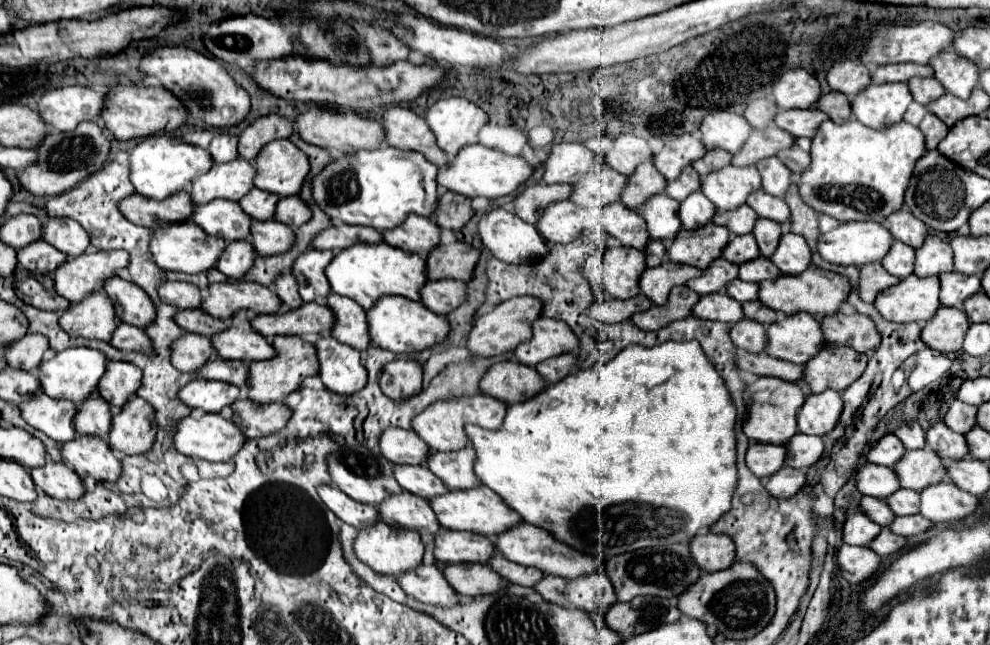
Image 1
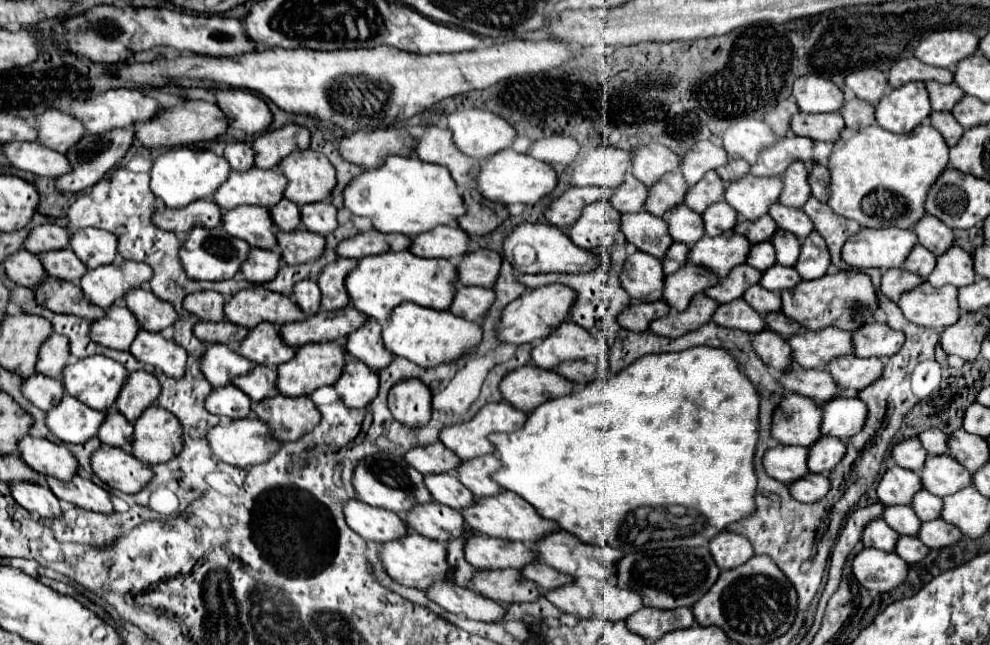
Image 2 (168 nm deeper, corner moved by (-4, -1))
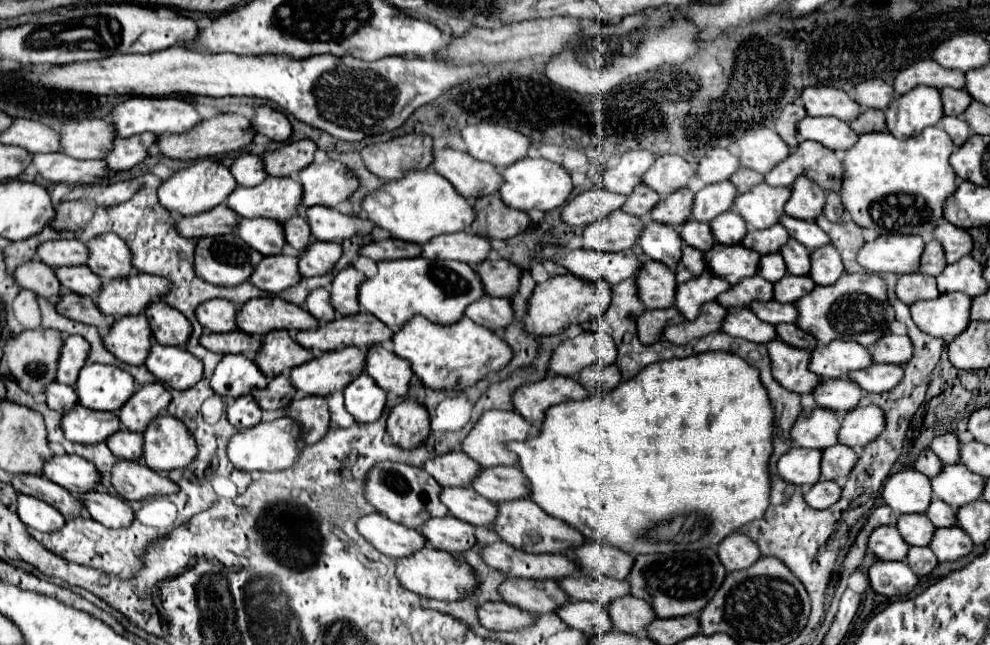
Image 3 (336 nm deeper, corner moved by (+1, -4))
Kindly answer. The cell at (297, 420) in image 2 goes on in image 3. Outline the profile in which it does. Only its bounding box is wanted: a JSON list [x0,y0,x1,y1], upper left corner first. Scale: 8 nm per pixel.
[285,395,329,443]

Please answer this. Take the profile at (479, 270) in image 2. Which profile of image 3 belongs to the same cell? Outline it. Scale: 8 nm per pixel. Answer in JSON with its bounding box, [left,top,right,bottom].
[477,259,521,297]

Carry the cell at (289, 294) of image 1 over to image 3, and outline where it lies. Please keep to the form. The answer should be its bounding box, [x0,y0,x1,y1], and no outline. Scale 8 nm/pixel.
[305,287,335,325]

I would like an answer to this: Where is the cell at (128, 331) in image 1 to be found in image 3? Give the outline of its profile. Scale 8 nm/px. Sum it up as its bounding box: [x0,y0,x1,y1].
[145,343,203,389]

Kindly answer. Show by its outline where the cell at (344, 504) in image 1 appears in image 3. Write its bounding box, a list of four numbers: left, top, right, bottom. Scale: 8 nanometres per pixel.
[357,513,427,559]

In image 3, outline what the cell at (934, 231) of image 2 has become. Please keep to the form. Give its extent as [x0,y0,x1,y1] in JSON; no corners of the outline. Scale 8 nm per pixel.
[933,221,973,263]

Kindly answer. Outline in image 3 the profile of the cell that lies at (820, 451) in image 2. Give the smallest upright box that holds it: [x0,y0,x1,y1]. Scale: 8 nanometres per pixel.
[821,445,857,479]

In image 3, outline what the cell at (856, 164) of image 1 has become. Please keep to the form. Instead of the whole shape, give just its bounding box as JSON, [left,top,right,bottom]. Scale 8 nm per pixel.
[841,125,957,235]

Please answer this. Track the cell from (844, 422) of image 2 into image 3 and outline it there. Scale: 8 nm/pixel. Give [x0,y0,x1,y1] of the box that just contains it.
[839,405,885,447]

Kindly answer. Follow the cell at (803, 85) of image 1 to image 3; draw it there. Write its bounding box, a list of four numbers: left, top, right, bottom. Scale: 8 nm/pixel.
[801,87,861,123]

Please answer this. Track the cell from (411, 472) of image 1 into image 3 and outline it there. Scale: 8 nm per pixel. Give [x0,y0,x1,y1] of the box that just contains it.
[441,485,497,529]

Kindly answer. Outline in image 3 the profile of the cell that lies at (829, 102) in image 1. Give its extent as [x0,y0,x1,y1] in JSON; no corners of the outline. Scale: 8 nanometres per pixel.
[851,109,885,135]

